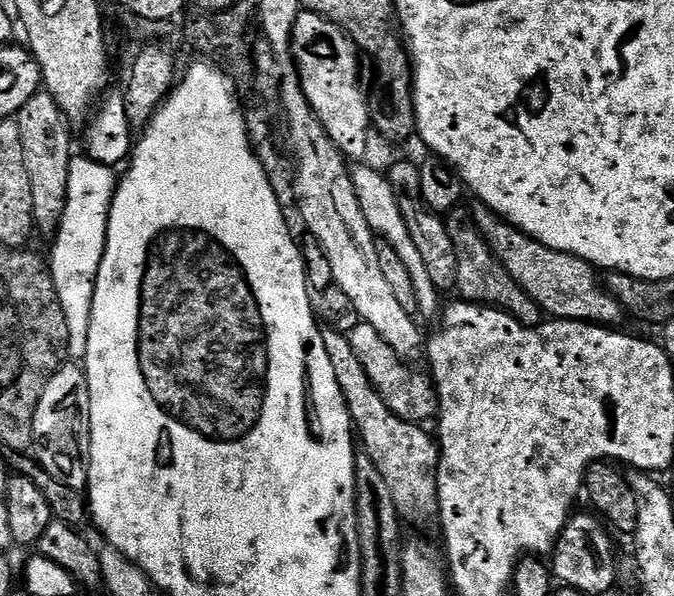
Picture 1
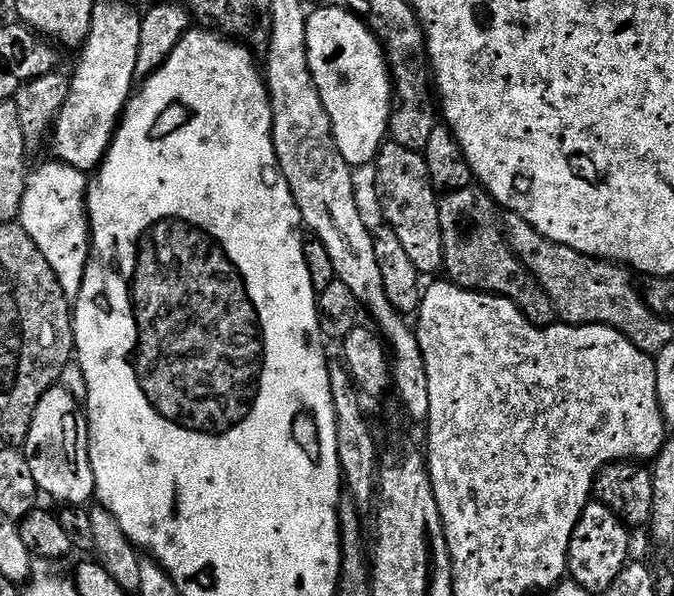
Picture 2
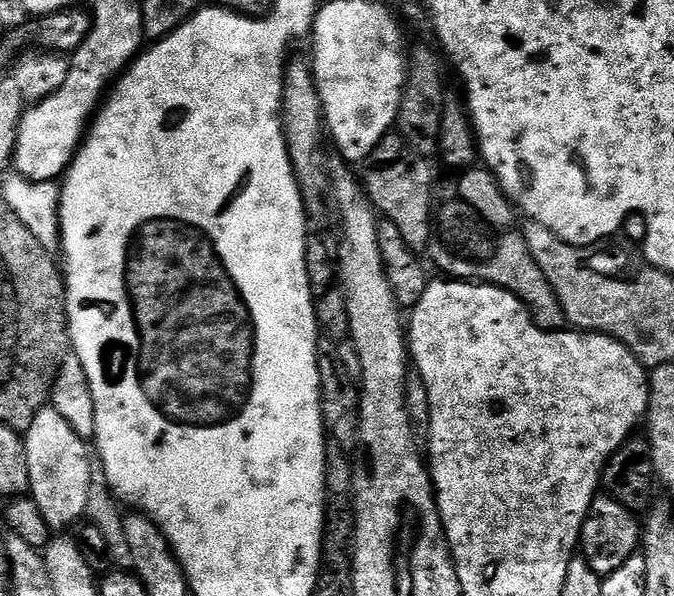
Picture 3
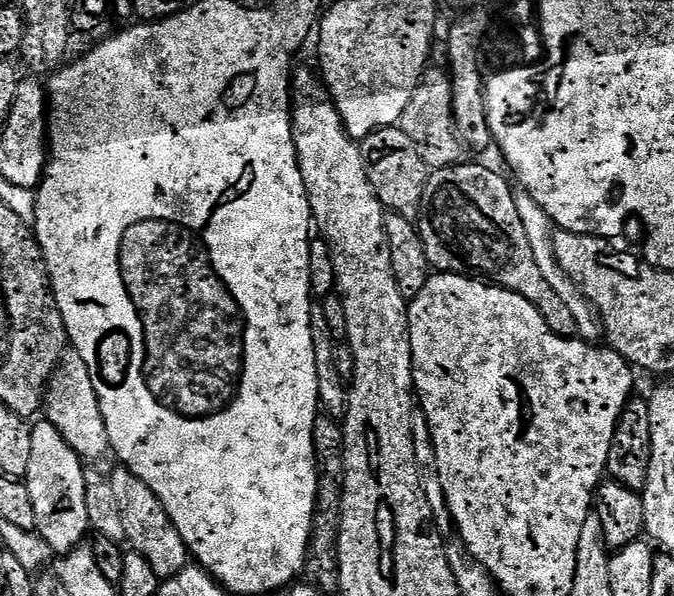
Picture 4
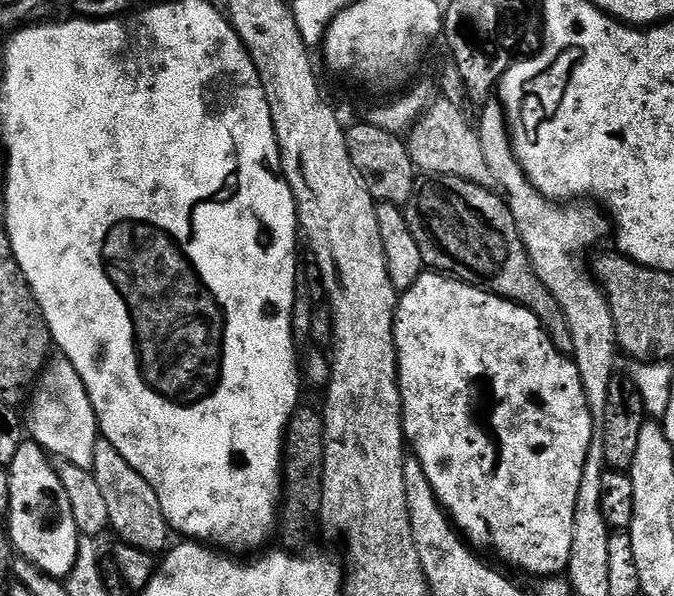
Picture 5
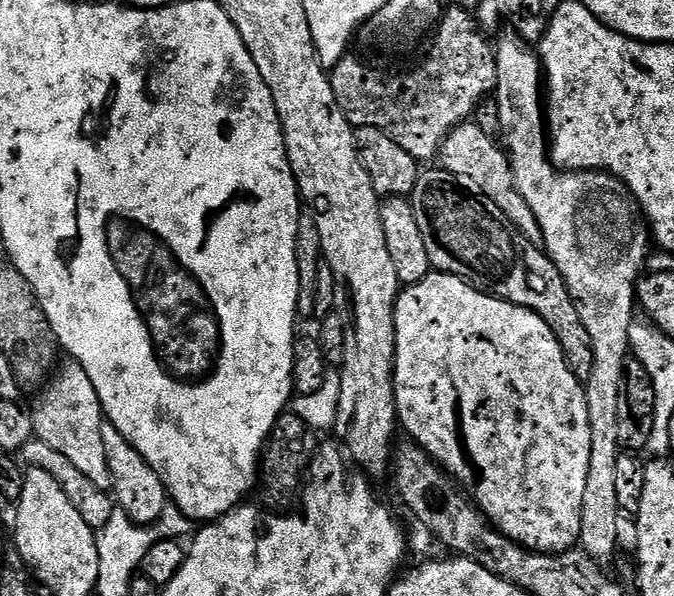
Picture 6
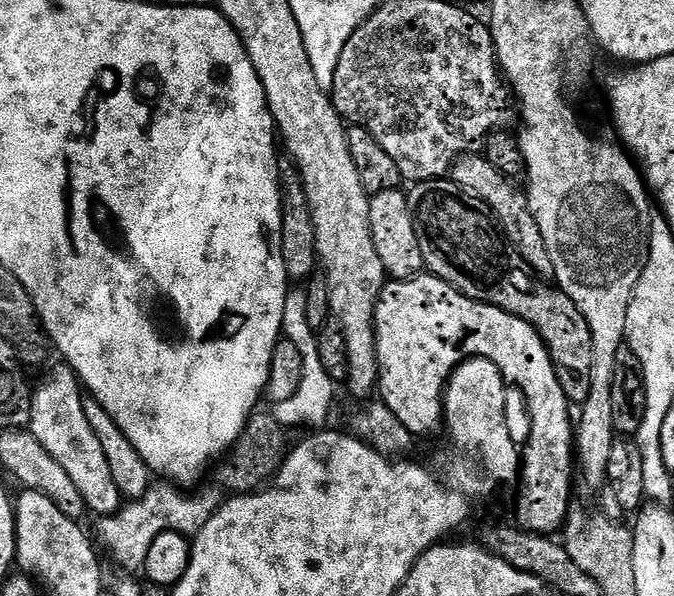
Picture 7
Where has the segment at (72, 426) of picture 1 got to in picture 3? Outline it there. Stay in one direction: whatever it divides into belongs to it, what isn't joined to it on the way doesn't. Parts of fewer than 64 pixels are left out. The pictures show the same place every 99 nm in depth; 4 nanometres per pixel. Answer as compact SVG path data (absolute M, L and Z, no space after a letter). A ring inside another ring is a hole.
M52 406L40 409L24 437L30 467L31 499L46 518L49 529L69 529L85 515L88 492L92 483L90 462L86 454L87 443Z

